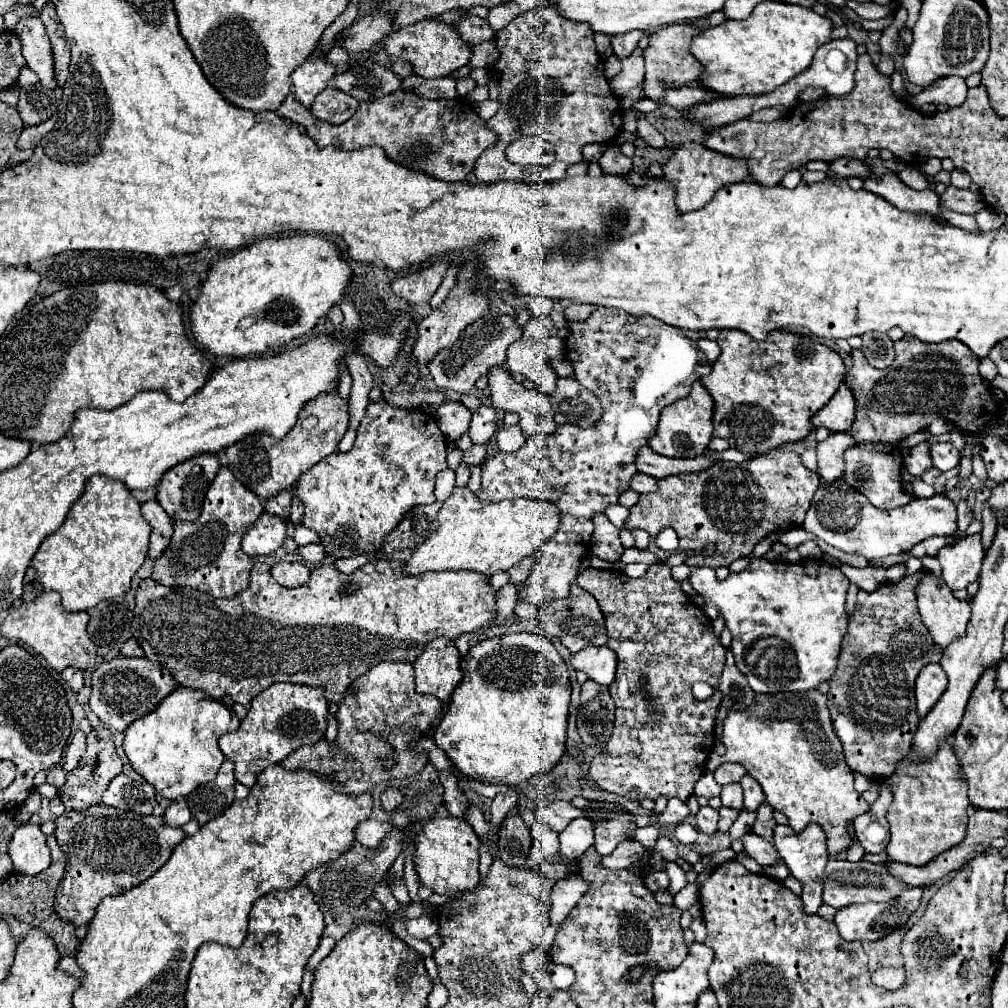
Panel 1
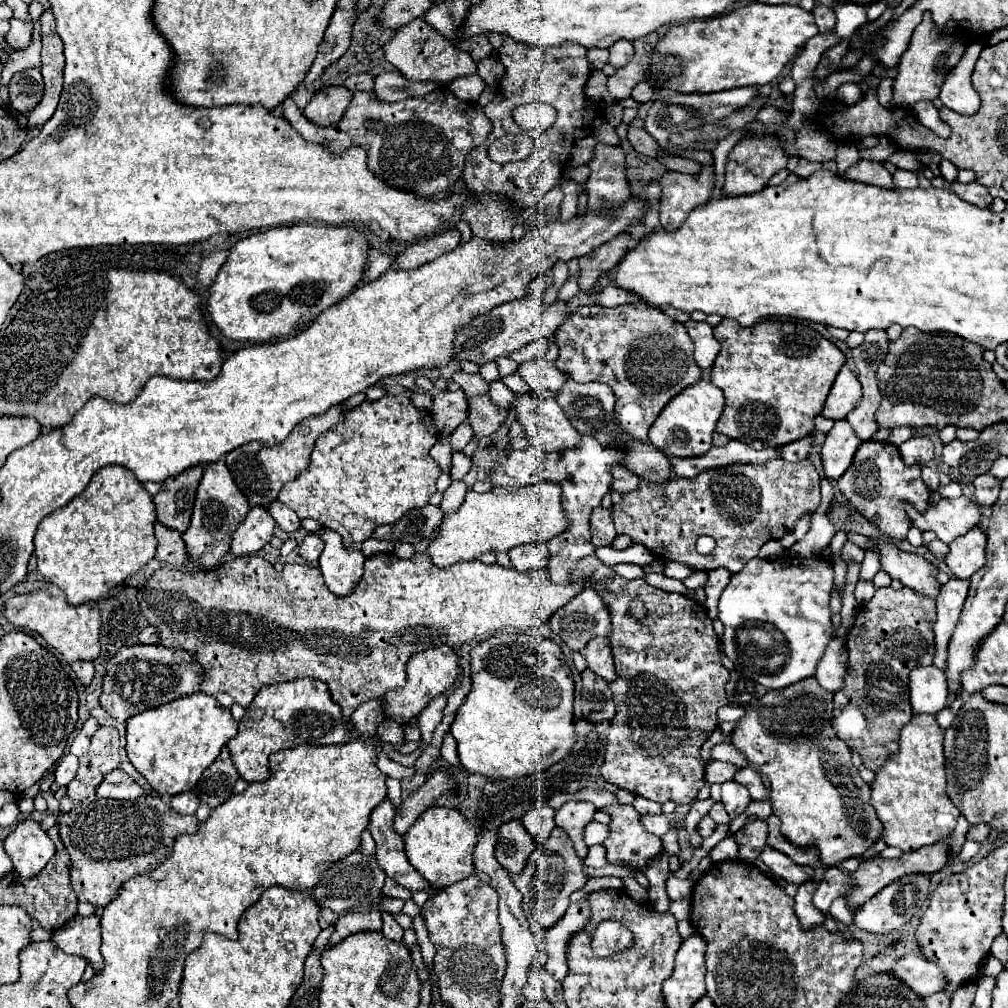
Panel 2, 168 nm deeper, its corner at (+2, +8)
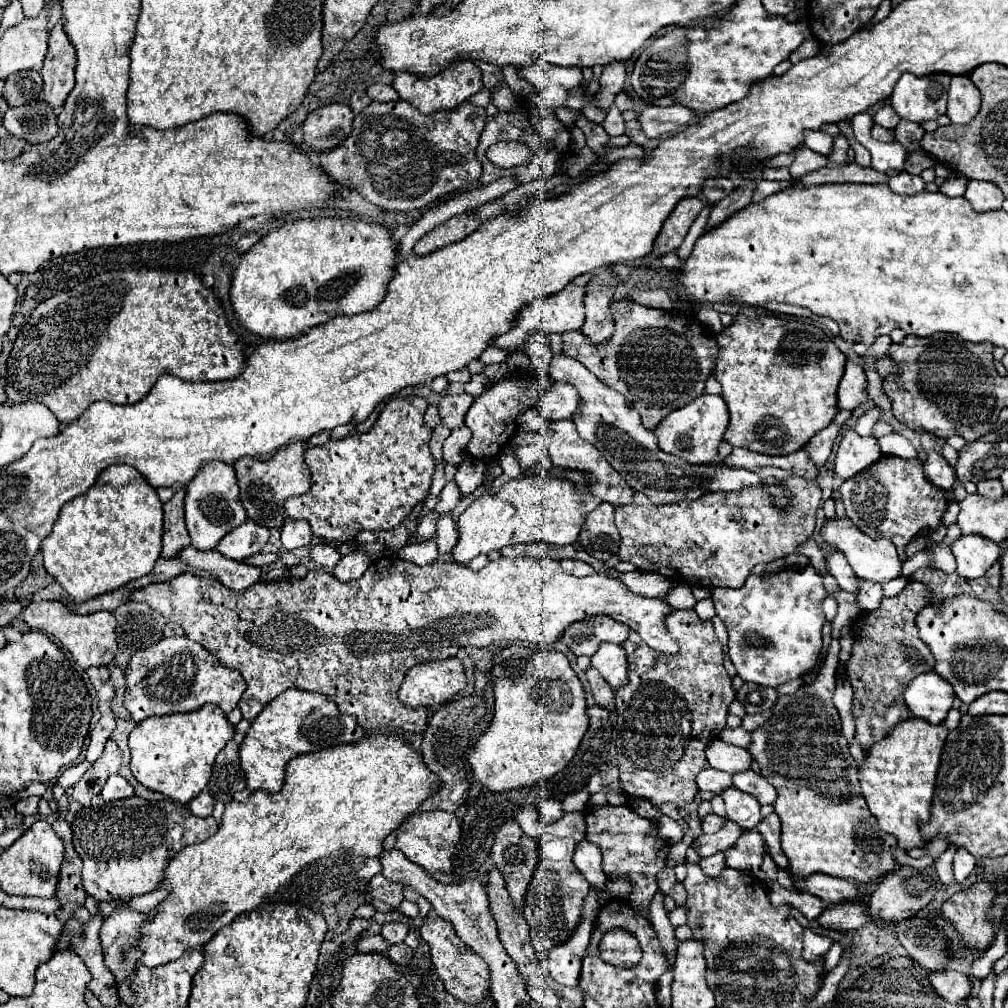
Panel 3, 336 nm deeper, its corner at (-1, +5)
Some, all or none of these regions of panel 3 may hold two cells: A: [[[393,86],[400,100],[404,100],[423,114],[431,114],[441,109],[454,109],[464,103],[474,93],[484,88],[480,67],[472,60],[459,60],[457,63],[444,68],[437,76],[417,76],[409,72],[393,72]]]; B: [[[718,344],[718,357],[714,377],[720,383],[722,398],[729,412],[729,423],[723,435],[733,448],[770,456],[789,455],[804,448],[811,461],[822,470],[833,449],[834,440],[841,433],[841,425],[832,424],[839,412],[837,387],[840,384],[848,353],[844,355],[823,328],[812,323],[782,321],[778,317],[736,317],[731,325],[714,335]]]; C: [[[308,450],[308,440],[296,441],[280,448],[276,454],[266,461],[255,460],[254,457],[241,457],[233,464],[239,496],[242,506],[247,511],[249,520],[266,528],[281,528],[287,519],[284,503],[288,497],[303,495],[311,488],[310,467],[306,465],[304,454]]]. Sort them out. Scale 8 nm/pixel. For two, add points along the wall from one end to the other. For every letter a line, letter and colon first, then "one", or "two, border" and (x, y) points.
A: one
B: two, border (831, 424), (822, 428), (802, 447)
C: one

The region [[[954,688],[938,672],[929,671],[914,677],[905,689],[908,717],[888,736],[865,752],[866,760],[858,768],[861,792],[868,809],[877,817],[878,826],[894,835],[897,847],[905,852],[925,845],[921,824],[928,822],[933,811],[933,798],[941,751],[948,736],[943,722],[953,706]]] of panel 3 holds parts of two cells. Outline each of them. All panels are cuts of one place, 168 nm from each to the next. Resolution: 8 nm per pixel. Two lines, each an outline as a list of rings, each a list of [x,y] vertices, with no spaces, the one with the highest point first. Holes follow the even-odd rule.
[[[935,670],[914,677],[904,693],[908,715],[933,725],[943,724],[955,698],[950,682]]]
[[[906,717],[888,736],[865,752],[866,760],[858,768],[861,792],[868,809],[877,817],[878,826],[894,835],[897,847],[905,852],[925,845],[921,824],[928,822],[933,811],[933,798],[941,751],[948,736],[944,724],[927,724],[926,720]]]

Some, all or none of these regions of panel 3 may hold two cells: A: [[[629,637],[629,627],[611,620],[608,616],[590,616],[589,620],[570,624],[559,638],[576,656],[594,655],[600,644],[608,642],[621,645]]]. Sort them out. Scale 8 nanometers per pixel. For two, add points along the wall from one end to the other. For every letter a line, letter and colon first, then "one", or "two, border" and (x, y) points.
A: one

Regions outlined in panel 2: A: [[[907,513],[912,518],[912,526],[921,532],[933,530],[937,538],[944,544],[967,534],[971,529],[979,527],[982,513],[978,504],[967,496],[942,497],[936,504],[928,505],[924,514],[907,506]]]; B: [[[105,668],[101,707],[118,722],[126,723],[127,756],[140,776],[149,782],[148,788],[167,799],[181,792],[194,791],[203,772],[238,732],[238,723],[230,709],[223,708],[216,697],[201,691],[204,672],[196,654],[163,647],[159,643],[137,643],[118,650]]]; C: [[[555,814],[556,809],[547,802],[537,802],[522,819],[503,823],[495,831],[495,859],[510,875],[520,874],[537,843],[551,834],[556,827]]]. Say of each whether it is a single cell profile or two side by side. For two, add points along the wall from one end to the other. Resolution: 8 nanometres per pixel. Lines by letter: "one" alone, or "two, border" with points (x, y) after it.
A: one
B: two, border (200, 691), (179, 697), (157, 707), (145, 709), (131, 716), (126, 722)
C: two, border (520, 819), (526, 832), (536, 843)

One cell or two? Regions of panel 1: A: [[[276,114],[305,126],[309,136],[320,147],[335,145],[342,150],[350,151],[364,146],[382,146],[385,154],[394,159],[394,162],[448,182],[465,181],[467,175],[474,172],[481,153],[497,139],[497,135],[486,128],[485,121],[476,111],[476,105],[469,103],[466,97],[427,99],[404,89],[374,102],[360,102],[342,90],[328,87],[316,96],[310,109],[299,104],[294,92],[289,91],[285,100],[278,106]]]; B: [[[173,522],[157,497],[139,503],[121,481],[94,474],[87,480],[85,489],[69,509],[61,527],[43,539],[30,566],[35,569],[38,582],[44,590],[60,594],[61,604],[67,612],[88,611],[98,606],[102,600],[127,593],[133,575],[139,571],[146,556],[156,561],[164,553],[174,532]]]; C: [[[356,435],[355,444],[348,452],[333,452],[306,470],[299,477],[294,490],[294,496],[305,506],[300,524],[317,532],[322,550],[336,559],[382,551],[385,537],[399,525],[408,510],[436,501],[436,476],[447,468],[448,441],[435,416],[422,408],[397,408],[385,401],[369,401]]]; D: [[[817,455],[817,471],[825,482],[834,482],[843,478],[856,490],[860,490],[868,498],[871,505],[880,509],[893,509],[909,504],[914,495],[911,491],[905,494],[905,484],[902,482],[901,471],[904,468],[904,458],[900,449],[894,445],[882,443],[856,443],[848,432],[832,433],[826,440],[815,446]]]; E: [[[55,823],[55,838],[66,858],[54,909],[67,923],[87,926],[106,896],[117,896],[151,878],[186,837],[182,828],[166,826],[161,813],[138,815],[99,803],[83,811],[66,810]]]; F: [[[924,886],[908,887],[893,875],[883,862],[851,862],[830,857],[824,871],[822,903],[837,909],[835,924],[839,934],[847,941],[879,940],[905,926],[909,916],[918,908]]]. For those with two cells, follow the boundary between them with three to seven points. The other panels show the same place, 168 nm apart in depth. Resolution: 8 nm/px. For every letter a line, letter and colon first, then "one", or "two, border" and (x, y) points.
A: two, border (360, 102), (358, 108), (345, 121), (335, 124), (317, 118), (310, 111), (310, 108)
B: two, border (141, 503), (139, 506), (140, 513), (151, 528), (148, 555)
C: one
D: two, border (855, 444), (849, 446), (841, 454), (844, 466), (842, 477)
E: one
F: two, border (907, 886), (897, 897), (886, 902), (869, 901), (849, 904), (837, 909)

